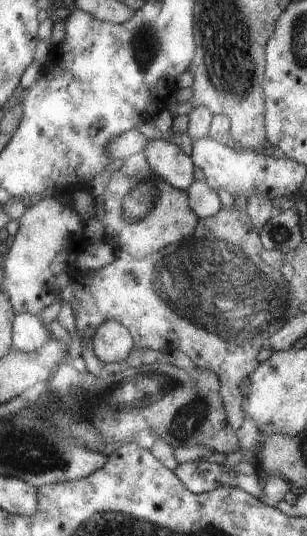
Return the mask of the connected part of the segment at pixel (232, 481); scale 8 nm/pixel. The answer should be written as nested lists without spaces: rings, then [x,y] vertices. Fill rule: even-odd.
[[[197,459],[180,464],[175,472],[184,485],[198,495],[215,490],[216,487],[239,487],[257,498],[263,497],[263,485],[257,476],[231,474],[220,464]]]

